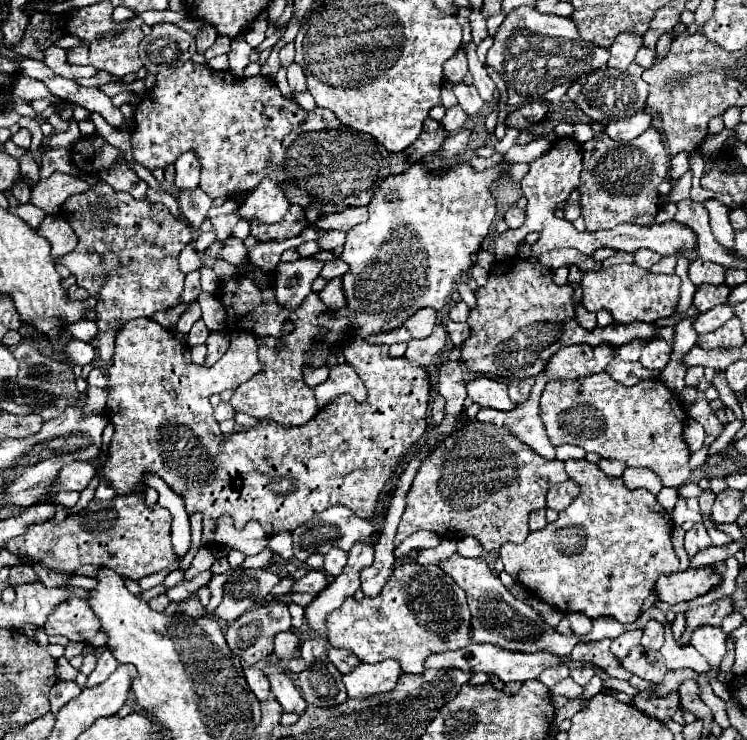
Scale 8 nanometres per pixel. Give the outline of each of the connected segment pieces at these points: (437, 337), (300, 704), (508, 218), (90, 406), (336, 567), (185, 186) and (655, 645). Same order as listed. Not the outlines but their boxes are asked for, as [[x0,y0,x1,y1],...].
[[404,325,446,367],[264,659,306,715],[504,205,524,229],[84,387,108,413],[324,549,346,577],[174,153,200,191],[642,621,664,649]]

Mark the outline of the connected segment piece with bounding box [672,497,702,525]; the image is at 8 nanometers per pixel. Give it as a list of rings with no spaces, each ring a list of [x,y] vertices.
[[[678,497],[676,505],[674,505],[674,509],[672,509],[672,521],[674,521],[676,525],[682,525],[682,523],[686,523],[686,521],[698,523],[698,521],[702,521],[702,515],[700,512],[688,509],[688,507],[686,507],[686,499],[684,499],[684,497]]]

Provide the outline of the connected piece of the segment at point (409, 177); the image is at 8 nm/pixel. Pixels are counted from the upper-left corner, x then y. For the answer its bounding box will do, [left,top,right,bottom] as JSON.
[340,161,502,339]

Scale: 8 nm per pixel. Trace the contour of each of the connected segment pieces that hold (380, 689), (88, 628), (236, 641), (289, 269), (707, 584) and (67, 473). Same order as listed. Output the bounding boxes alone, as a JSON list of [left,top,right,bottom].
[[342,661,402,699],[44,599,102,645],[226,601,290,665],[274,259,322,311],[652,567,720,605],[54,461,96,491]]

